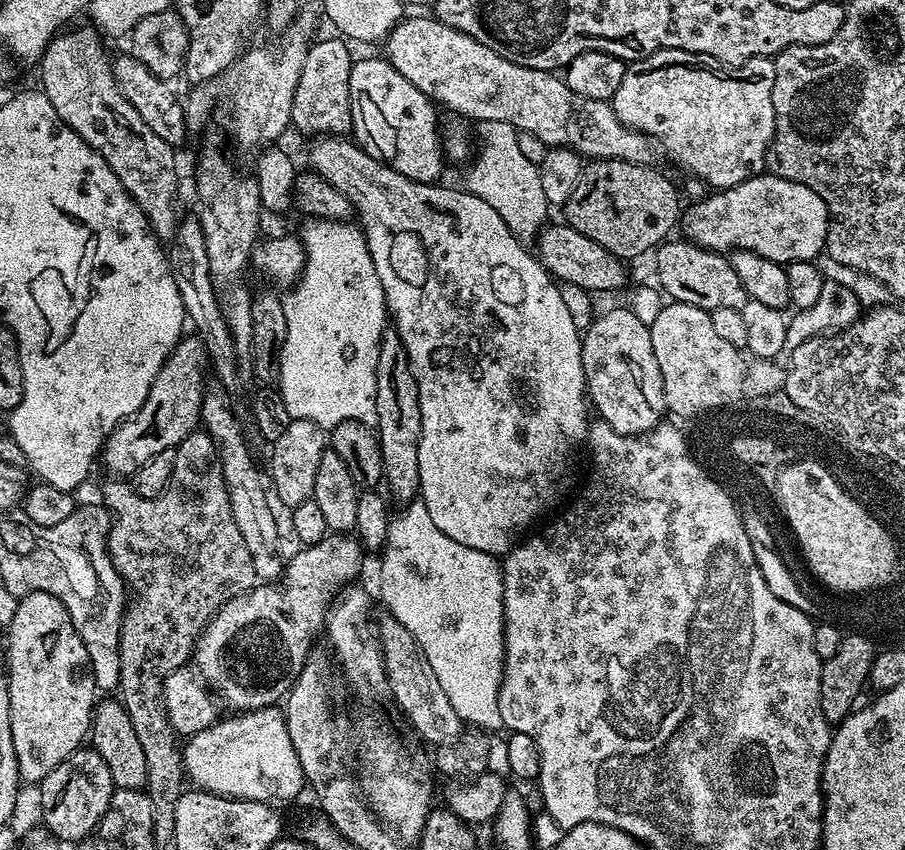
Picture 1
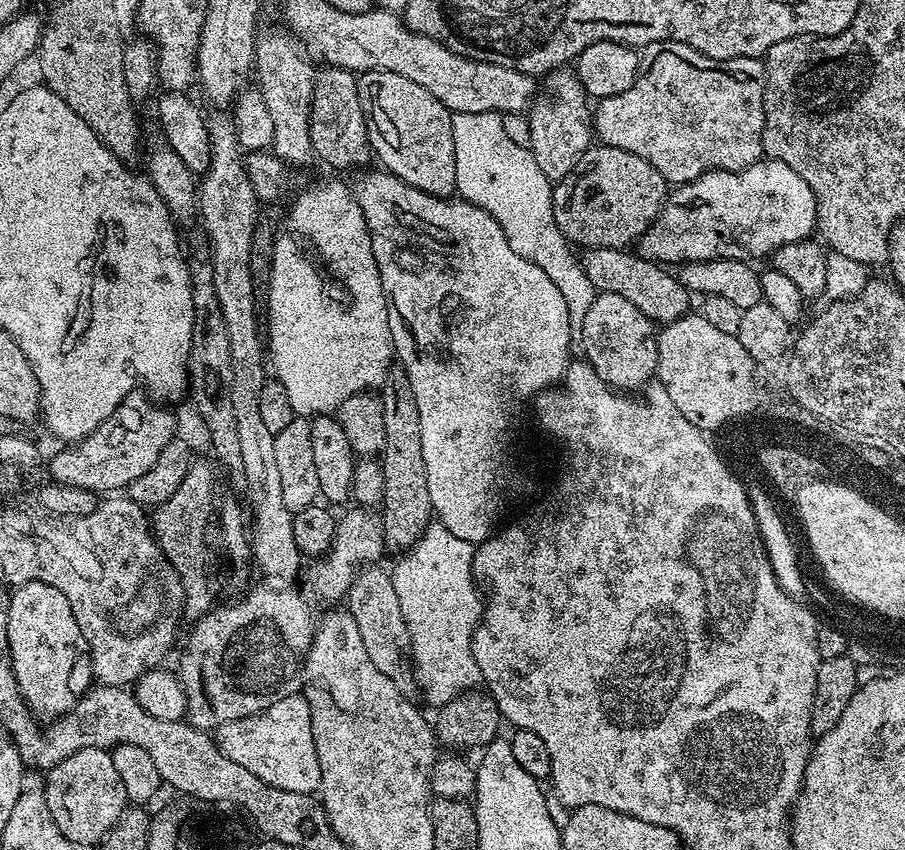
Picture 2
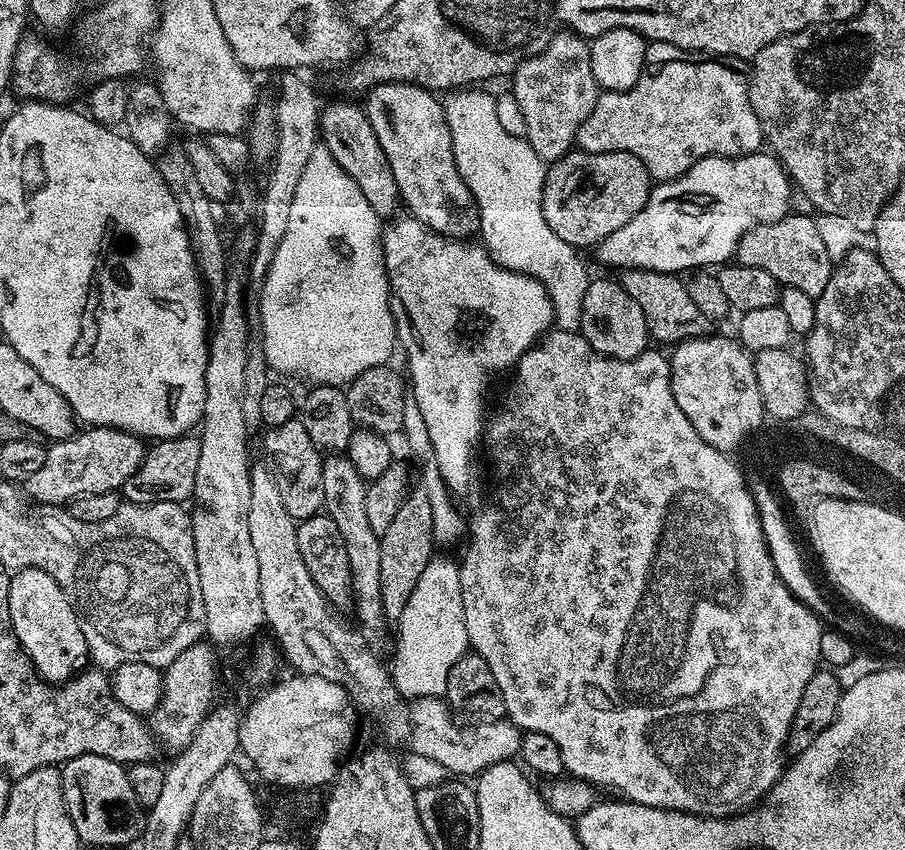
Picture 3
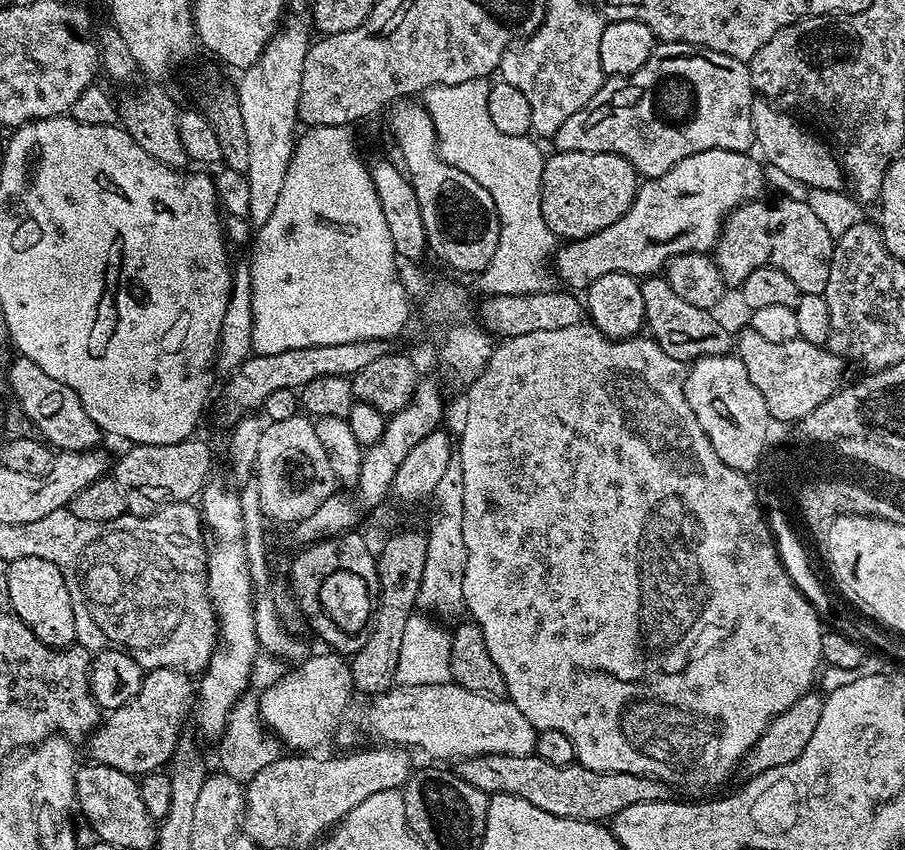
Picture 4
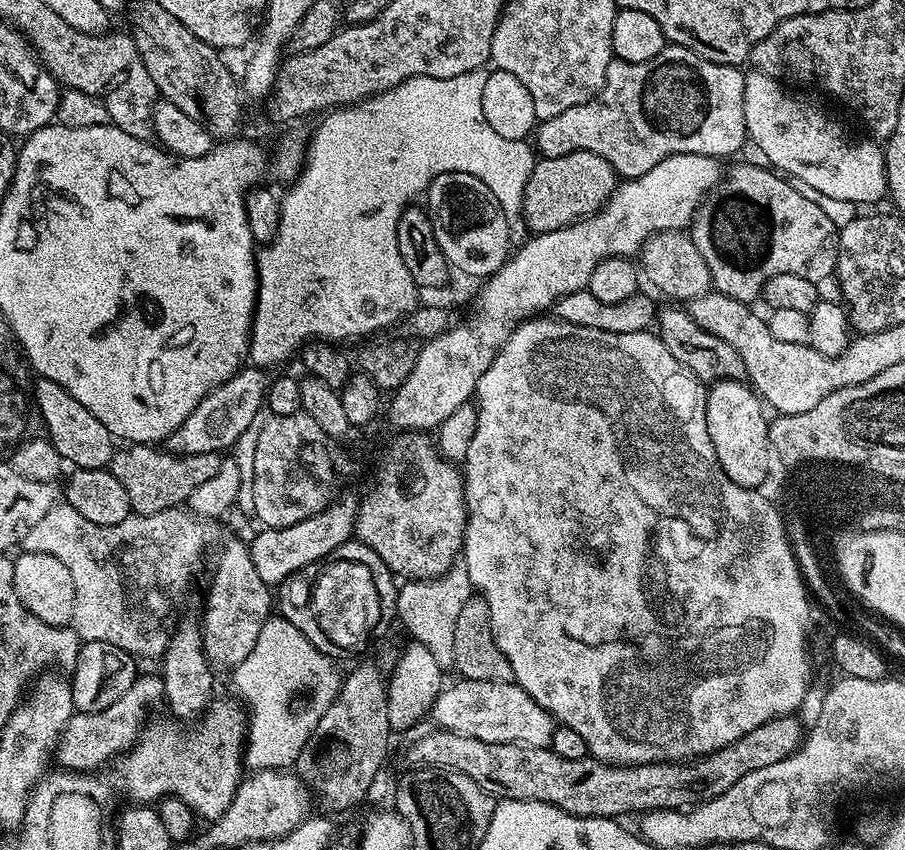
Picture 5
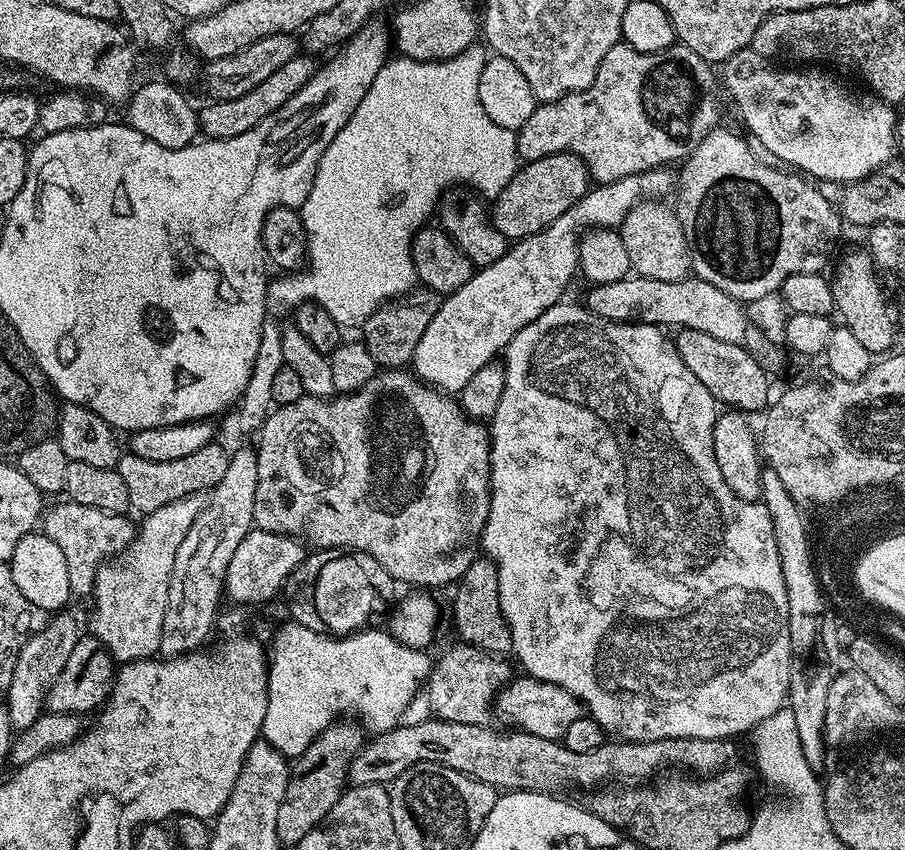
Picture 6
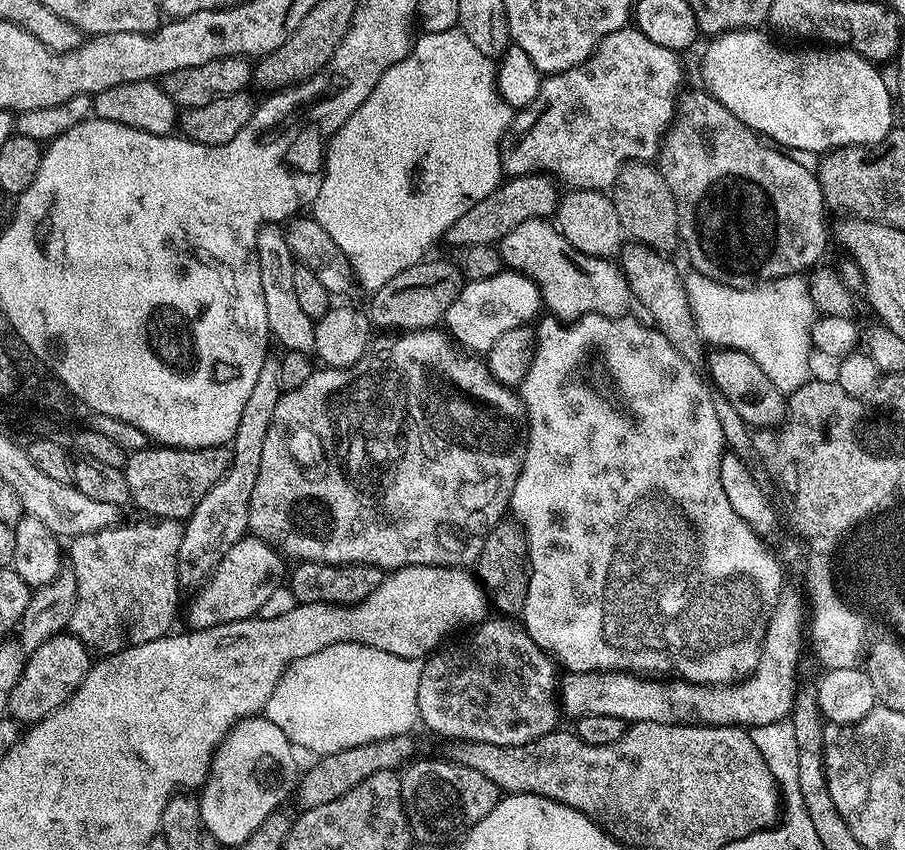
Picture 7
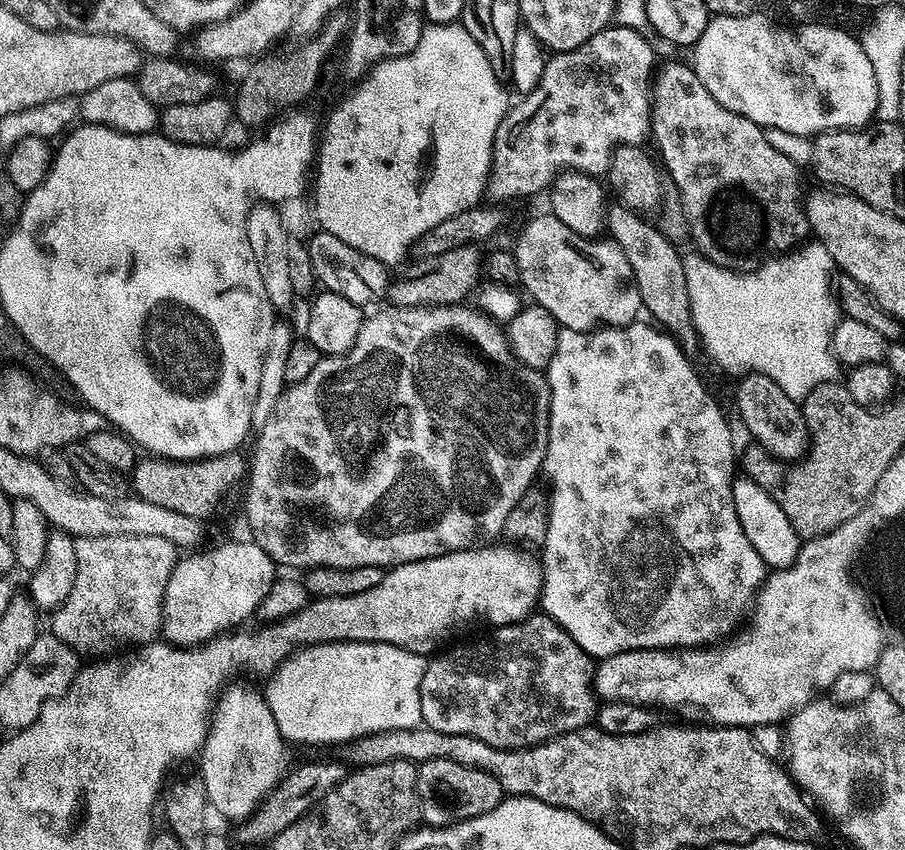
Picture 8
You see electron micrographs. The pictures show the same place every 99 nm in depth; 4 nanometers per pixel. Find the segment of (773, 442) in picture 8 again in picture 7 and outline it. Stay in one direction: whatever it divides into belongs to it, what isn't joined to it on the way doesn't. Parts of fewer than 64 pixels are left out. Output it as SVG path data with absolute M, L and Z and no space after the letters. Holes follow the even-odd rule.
M720 346L707 353L707 368L710 380L712 375L711 383L715 391L721 392L730 402L730 406L734 406L734 410L738 410L738 414L742 414L742 418L753 429L771 428L784 419L786 394L778 390L778 386L774 386L770 378L766 378L766 370L762 370L762 366L758 366L758 362L750 358L750 354L737 348Z

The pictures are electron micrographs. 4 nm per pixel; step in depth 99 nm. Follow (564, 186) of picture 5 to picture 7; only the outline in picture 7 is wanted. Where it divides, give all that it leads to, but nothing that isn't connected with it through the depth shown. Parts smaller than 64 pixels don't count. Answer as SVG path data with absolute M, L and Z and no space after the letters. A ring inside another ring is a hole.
M533 174L531 176L514 176L505 179L478 206L470 206L454 226L450 226L446 240L456 248L465 248L475 244L499 245L500 239L514 226L522 226L522 222L543 220L555 213L557 204L560 203L561 193L556 192L557 181L548 174Z

